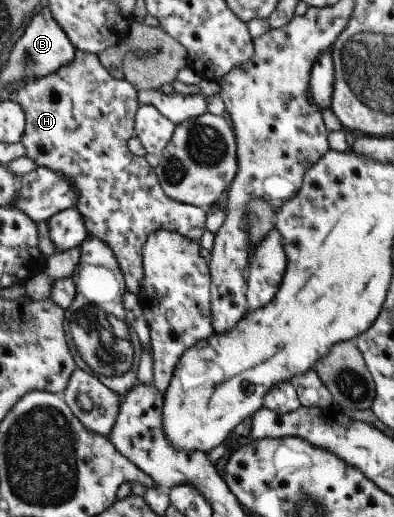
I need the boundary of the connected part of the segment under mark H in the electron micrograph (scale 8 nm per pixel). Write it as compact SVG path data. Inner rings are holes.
M77 51L77 55L75 55L74 60L70 64L57 68L54 72L48 73L47 75L26 81L26 84L21 85L16 93L18 95L17 102L25 114L25 131L22 133L20 140L20 144L25 148L24 156L32 159L38 167L55 171L55 174L67 178L67 180L77 188L77 192L79 192L77 200L79 201L75 203L74 207L75 210L77 210L76 212L81 216L81 221L83 221L83 226L85 226L85 232L87 232L87 238L95 238L95 240L105 242L105 246L111 249L115 261L121 270L124 279L124 289L135 294L142 286L143 268L141 252L147 236L157 230L167 230L169 232L178 232L183 235L183 238L187 238L187 240L199 242L199 238L201 238L203 232L205 232L205 213L202 209L194 207L193 205L177 203L177 201L171 201L169 197L166 197L158 185L154 168L147 164L145 158L137 157L134 153L131 153L128 148L128 139L134 135L134 115L136 109L140 106L137 92L127 80L111 77L107 73L107 70L99 63L96 54Z

